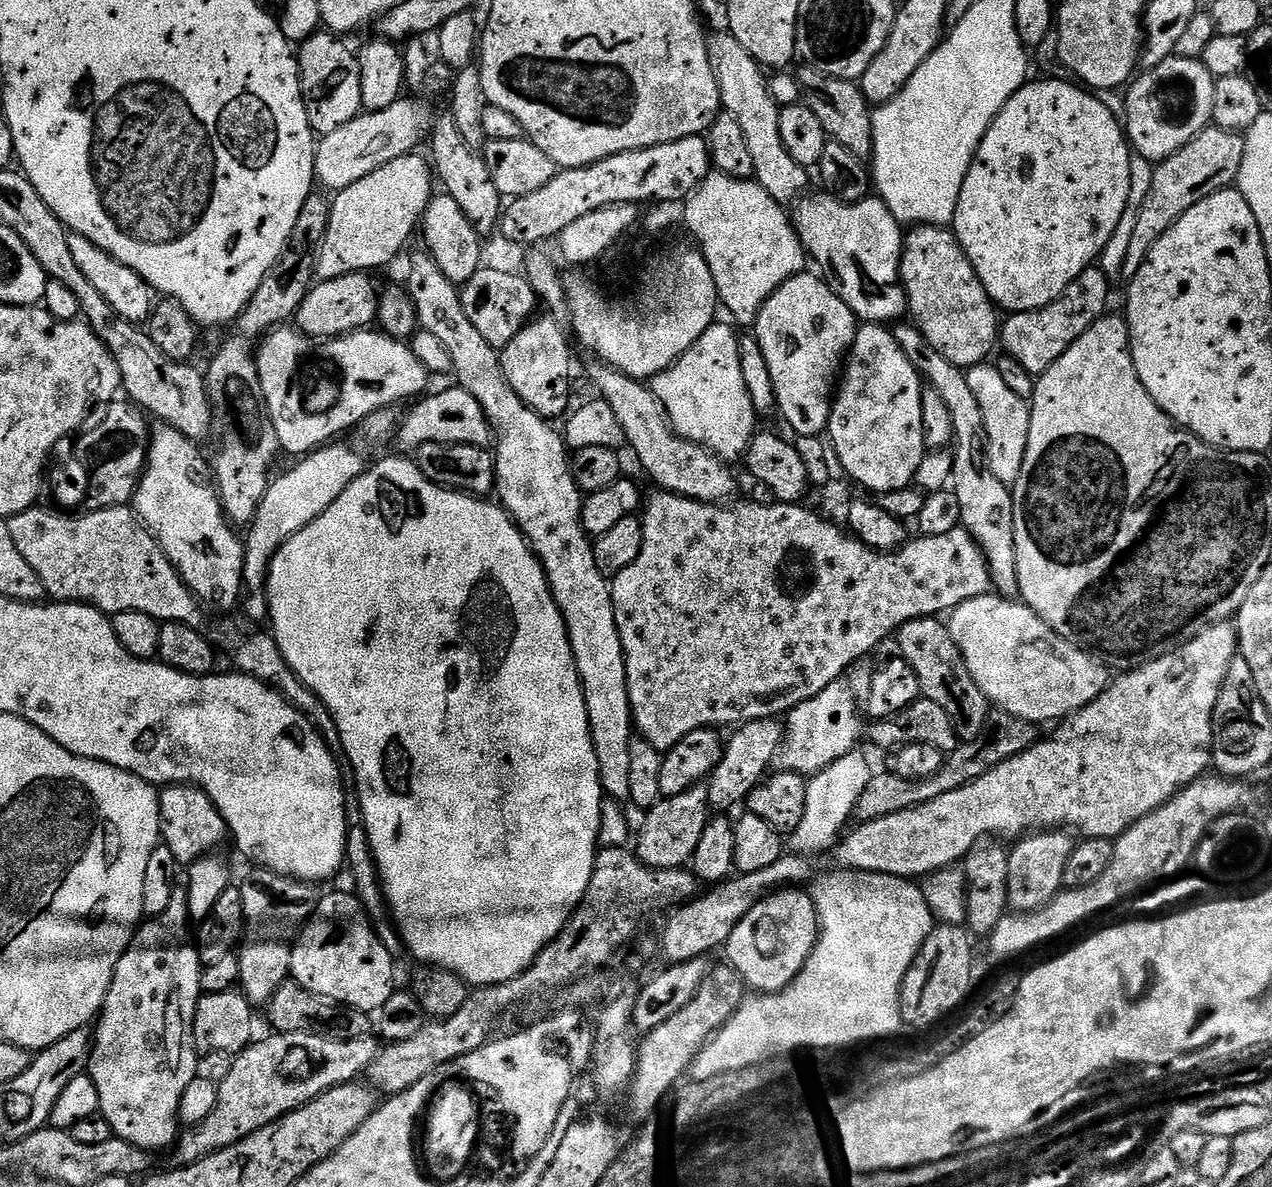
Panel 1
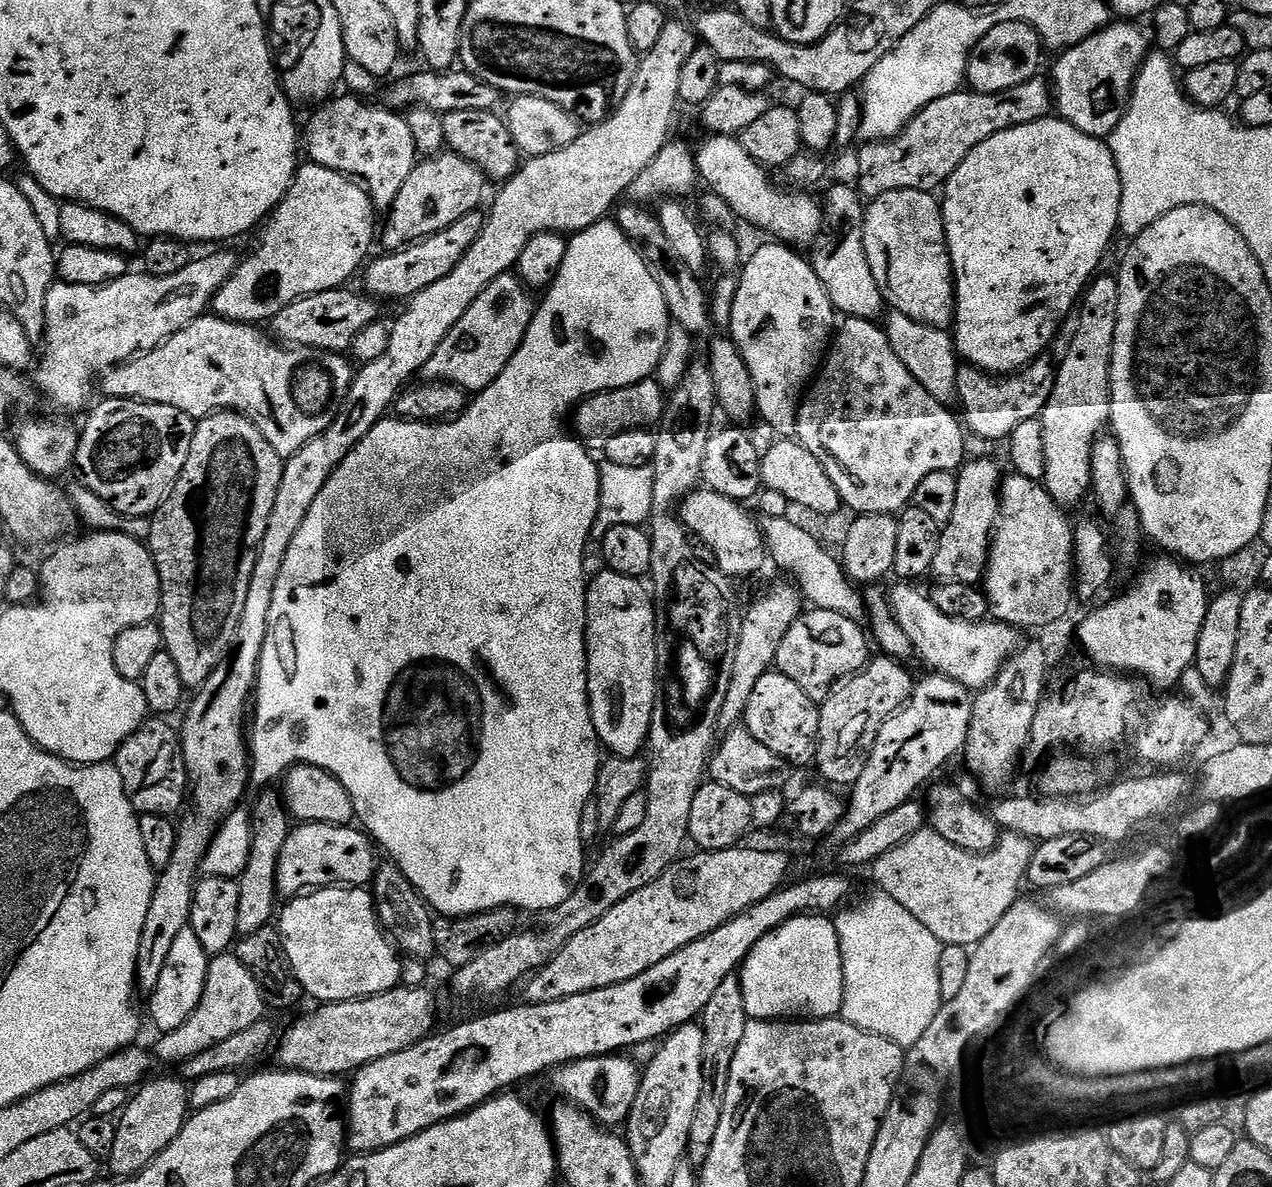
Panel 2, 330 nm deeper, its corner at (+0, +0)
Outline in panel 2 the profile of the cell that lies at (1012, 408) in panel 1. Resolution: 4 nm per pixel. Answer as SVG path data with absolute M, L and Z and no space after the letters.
M895 310L887 313L887 320L888 341L894 354L902 358L902 366L906 366L906 370L910 370L910 374L914 374L914 378L918 378L922 386L926 386L928 393L938 403L945 406L951 405L951 400L953 403L957 399L956 379L958 370L962 366L962 361L956 351L953 333L942 328L926 326L922 322L914 322L906 314Z

